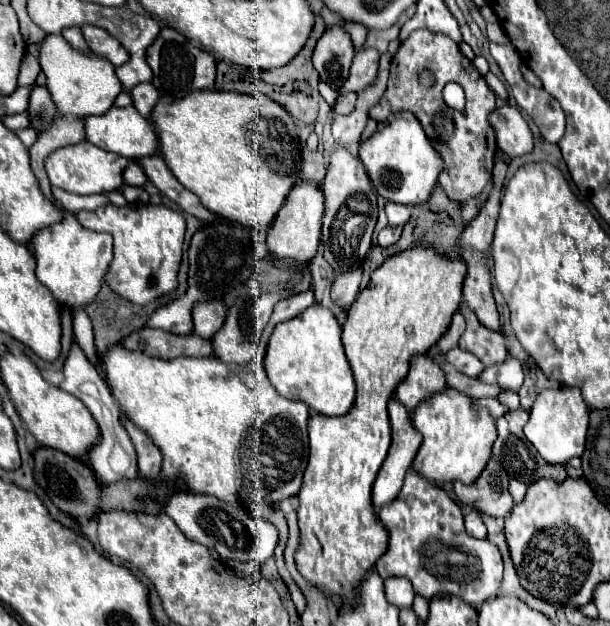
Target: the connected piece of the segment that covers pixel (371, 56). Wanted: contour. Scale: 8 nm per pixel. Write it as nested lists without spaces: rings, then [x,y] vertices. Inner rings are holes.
[[[364,48],[358,50],[354,60],[352,60],[352,68],[350,68],[350,78],[341,88],[338,98],[348,94],[348,92],[362,92],[364,88],[372,86],[378,80],[378,60],[380,54],[374,48]]]

